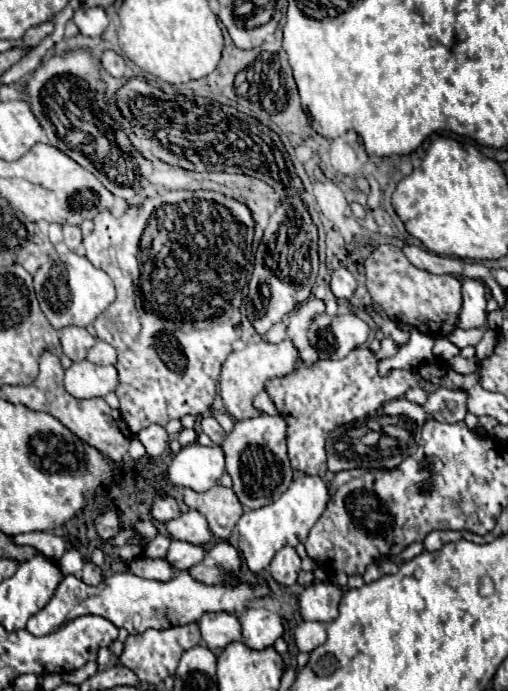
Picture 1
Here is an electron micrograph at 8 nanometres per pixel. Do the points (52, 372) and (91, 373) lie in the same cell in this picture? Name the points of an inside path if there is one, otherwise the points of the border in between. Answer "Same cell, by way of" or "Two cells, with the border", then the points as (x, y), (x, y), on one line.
Two cells, with the border (65, 370), (63, 383), (68, 394), (79, 399), (104, 397)

